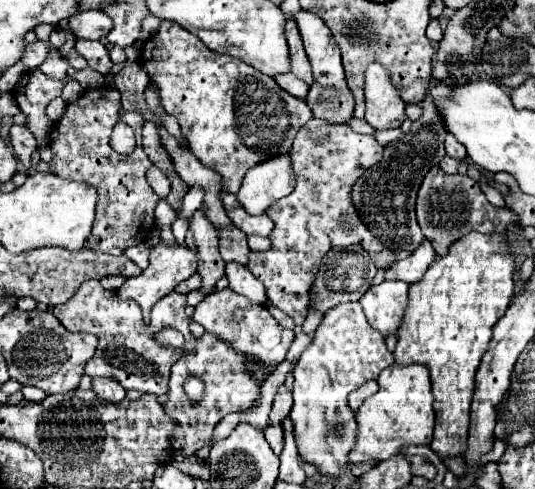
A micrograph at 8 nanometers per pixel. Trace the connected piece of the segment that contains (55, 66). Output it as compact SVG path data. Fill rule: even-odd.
M50 55L50 59L46 59L46 65L42 65L40 71L46 73L46 77L50 79L64 79L68 71L68 63L58 55Z

